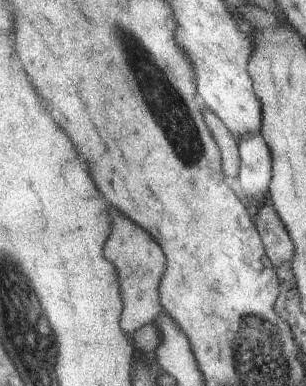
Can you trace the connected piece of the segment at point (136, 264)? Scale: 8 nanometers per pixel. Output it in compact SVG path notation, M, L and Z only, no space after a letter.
M115 214L113 236L111 236L111 242L107 244L107 258L111 258L115 266L121 264L121 282L123 282L123 292L127 302L127 310L123 314L125 318L123 328L136 332L143 326L159 320L163 314L161 284L169 268L167 254L159 246L159 242L131 218L123 214Z

